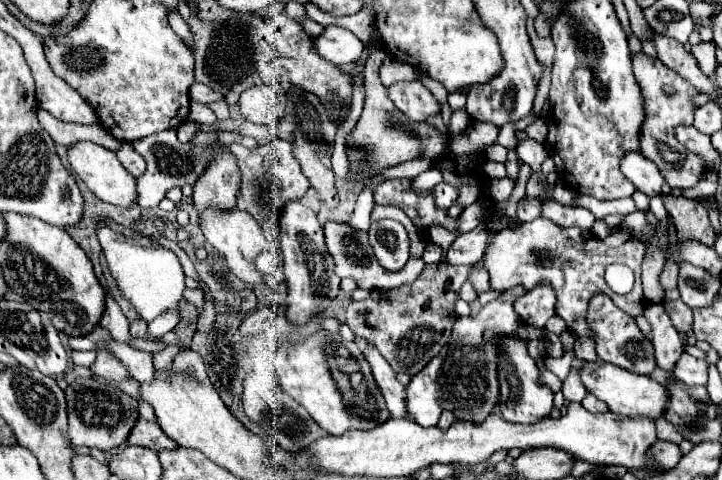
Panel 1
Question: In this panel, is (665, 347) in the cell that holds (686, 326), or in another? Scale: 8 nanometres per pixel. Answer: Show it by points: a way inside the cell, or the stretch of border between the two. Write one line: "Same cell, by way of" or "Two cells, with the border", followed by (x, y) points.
Two cells, with the border (661, 304), (664, 307), (664, 310), (668, 313), (668, 316), (670, 317), (672, 324), (674, 324), (676, 330), (678, 330), (678, 332), (680, 333)

